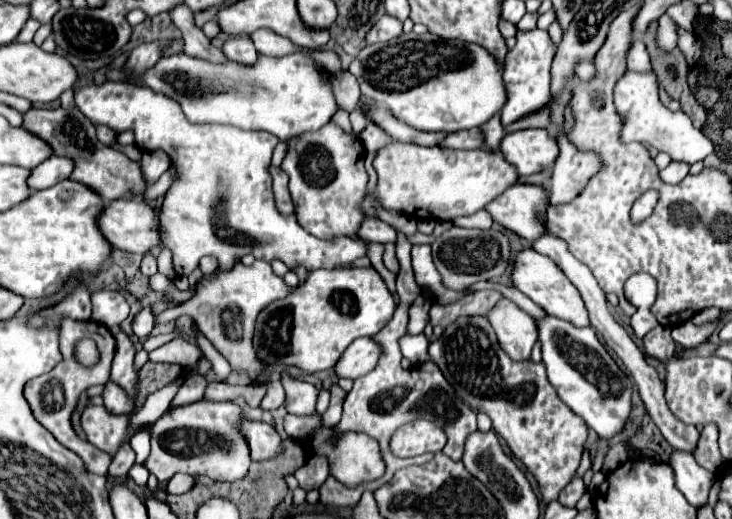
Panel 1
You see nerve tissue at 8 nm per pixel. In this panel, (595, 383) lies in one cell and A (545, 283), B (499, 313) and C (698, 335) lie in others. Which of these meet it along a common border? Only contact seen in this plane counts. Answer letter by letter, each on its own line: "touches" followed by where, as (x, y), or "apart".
A: touches (568, 321)
B: touches (536, 329)
C: apart

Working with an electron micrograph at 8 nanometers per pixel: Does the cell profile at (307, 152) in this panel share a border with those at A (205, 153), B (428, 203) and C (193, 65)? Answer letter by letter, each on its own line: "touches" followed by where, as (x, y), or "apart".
A: touches (316, 236)
B: touches (360, 204)
C: touches (308, 131)

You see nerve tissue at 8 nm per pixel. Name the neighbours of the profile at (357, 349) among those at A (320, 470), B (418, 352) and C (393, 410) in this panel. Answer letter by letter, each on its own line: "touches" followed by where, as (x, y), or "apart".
A: apart
B: apart
C: touches (377, 359)

